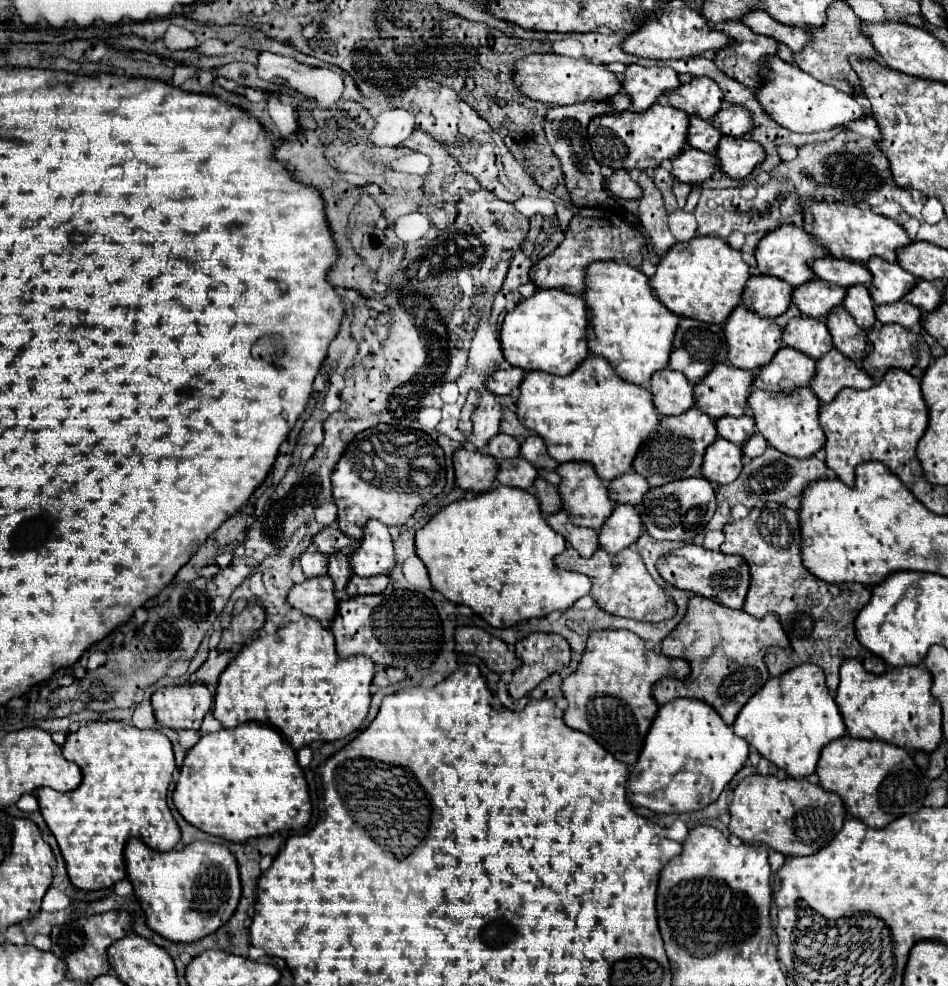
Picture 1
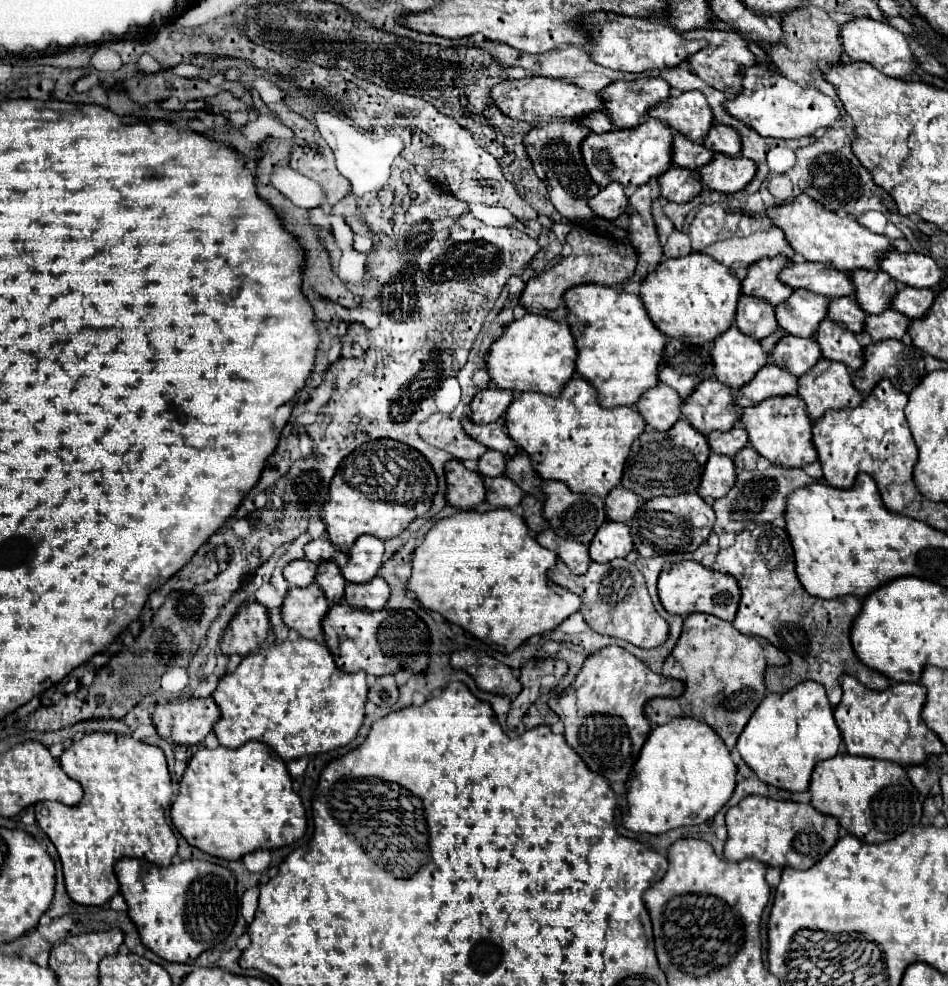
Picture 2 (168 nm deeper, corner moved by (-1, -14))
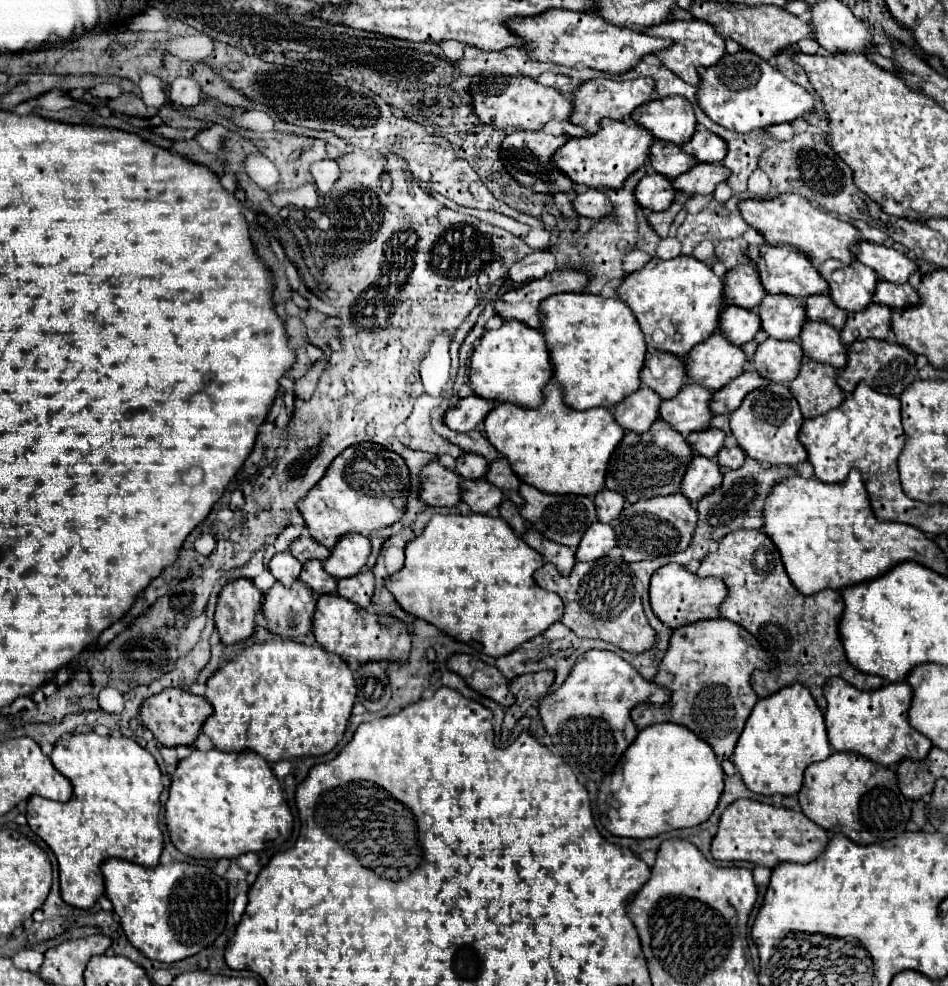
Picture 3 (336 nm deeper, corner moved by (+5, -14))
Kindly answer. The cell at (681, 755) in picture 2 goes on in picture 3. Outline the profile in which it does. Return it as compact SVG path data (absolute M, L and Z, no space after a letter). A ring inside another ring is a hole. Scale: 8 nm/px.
M652 724L640 730L624 752L622 770L622 788L600 812L600 822L614 836L642 840L666 830L698 826L710 818L724 788L724 772L712 748L678 724Z

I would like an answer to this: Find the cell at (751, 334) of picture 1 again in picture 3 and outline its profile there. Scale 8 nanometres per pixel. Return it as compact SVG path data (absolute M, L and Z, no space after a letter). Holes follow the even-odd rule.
M714 332L688 352L684 364L688 364L688 378L692 382L716 392L742 374L746 356L740 346L730 344L720 332Z

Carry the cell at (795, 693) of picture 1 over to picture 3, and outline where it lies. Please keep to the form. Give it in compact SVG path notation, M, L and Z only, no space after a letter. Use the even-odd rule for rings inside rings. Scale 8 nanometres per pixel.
M792 684L756 702L734 748L732 762L748 790L762 796L792 796L802 786L802 774L806 766L826 760L830 754L832 748L828 744L820 708L806 686Z

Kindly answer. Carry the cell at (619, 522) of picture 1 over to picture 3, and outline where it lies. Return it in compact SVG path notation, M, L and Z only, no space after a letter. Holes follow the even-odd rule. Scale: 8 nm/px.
M594 522L582 536L576 548L576 560L592 562L606 556L616 546L616 534L610 524Z

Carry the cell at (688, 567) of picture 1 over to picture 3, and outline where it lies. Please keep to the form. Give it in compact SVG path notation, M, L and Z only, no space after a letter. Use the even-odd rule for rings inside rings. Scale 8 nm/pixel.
M666 564L652 574L650 580L650 606L654 614L668 624L668 628L678 628L684 624L700 622L700 620L716 620L720 618L718 606L726 598L726 584L718 578L698 578L692 572L686 572L680 564Z

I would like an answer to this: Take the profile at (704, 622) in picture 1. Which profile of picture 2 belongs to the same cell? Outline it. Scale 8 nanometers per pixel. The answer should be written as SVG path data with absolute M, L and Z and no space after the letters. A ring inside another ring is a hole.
M700 612L690 614L684 620L684 630L678 644L674 646L674 652L666 658L662 668L662 676L680 678L686 684L686 692L672 704L656 704L660 700L654 700L654 704L652 700L646 702L644 714L650 724L666 724L678 716L702 720L732 750L752 712L768 694L764 686L764 670L768 664L788 664L786 654L778 652L778 648L774 648L768 640L740 634L732 622L724 622L716 616Z

